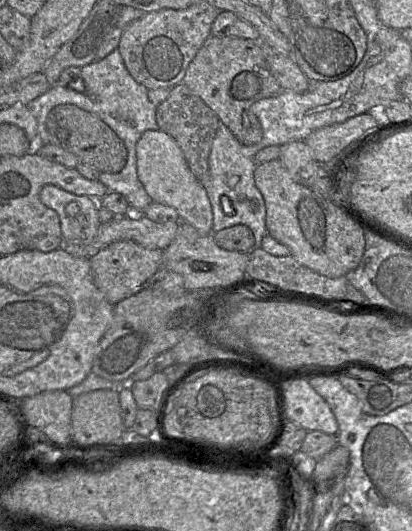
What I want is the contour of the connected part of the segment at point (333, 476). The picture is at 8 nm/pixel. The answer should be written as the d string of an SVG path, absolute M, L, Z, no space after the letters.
M341 445L317 460L310 485L313 496L329 490L336 482L344 481L349 464L349 450Z

